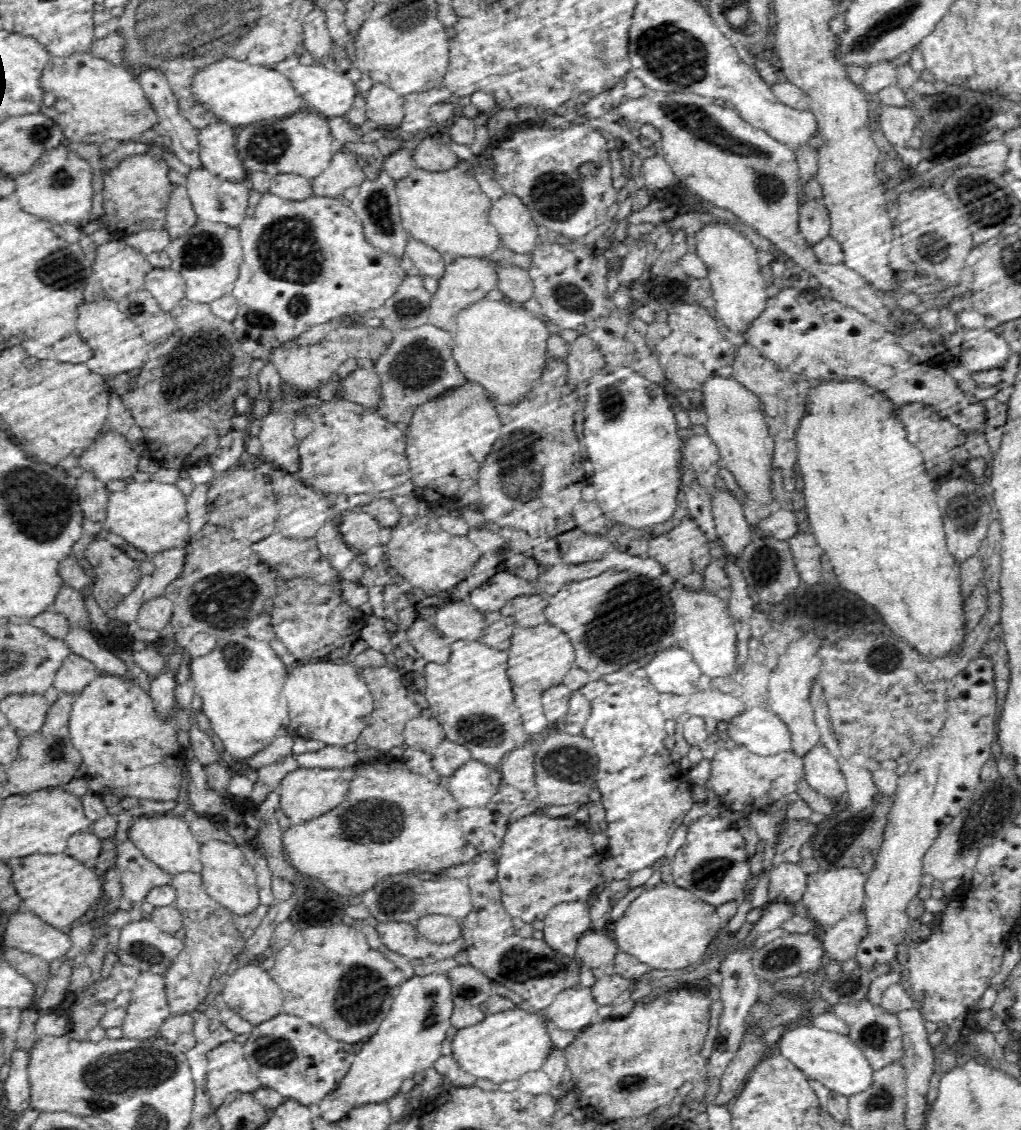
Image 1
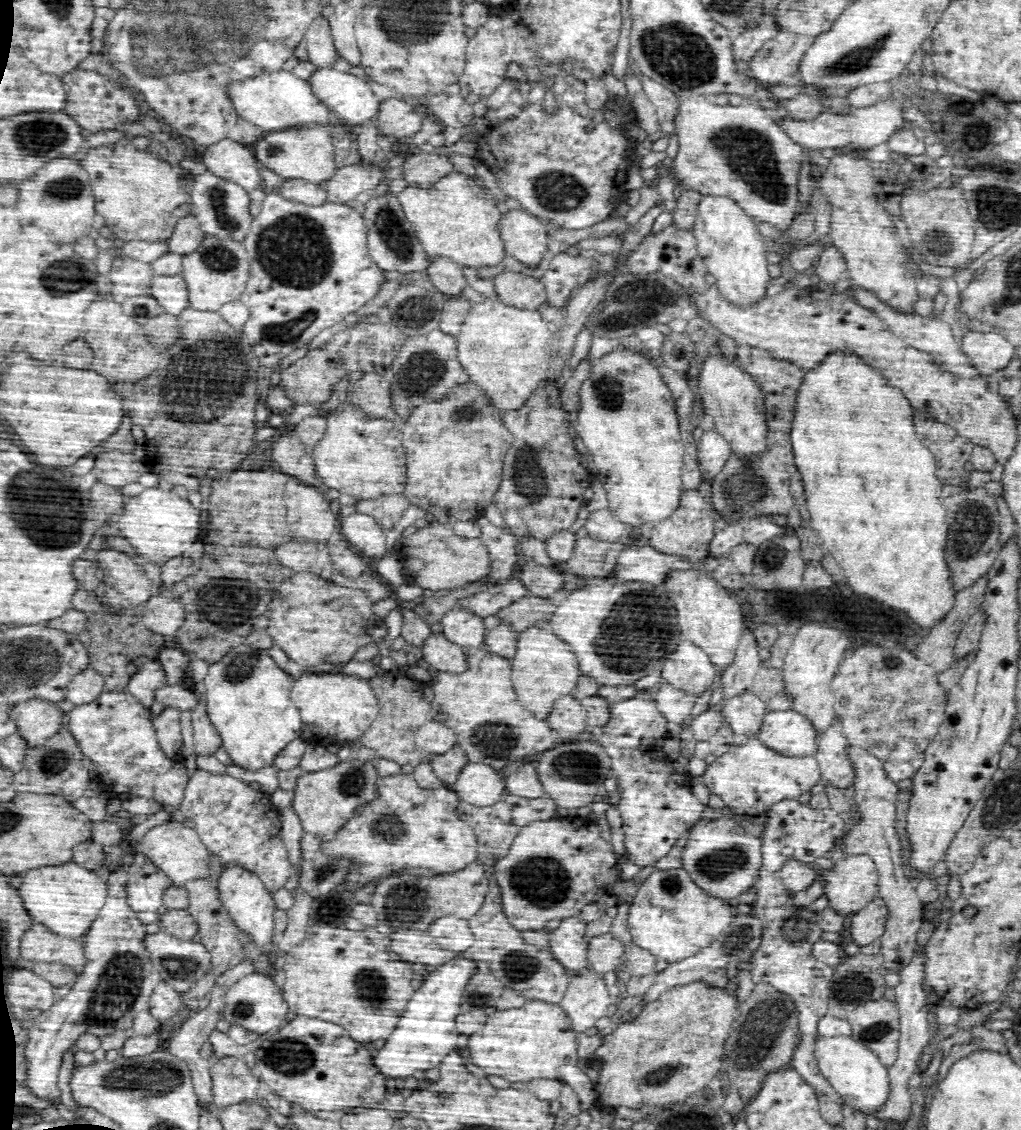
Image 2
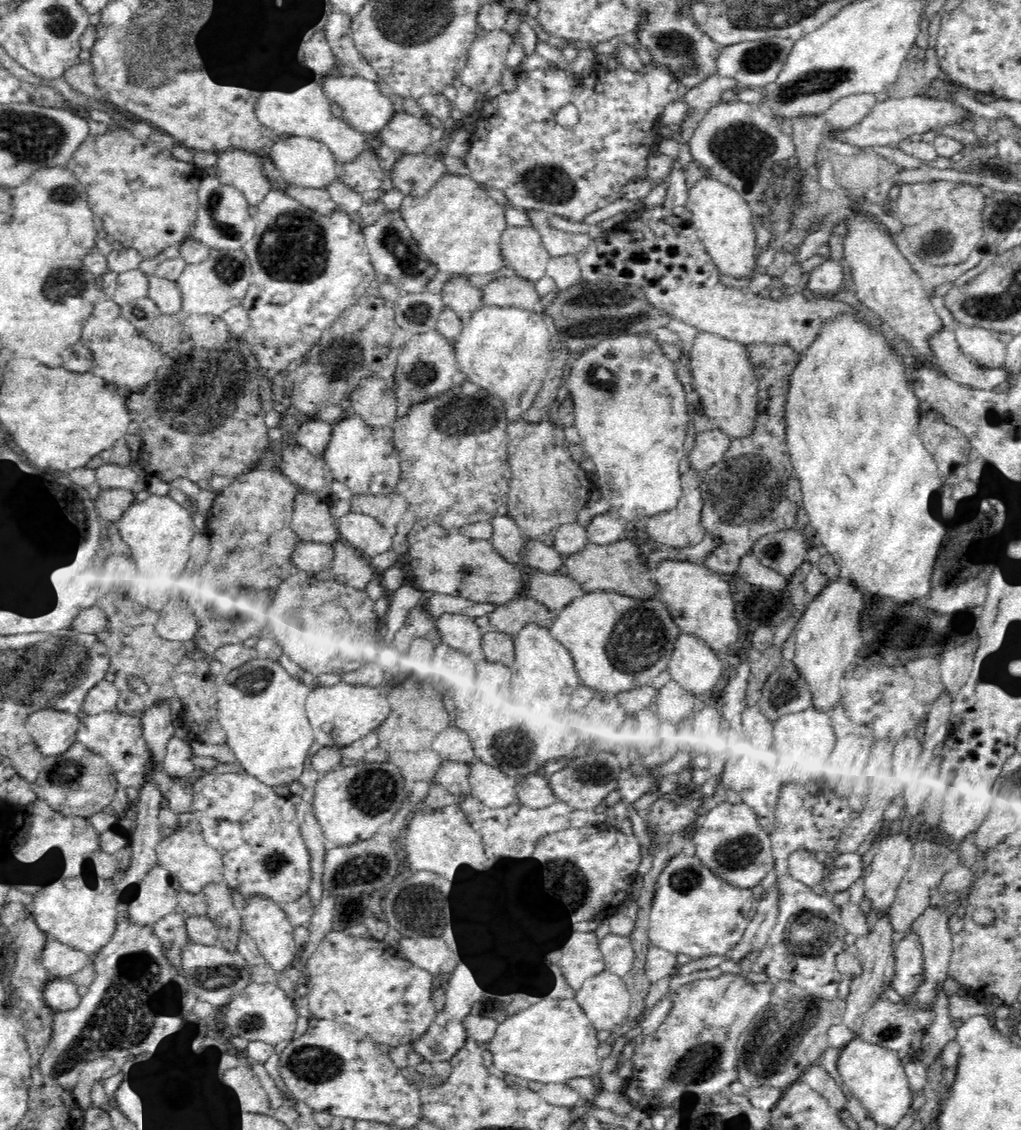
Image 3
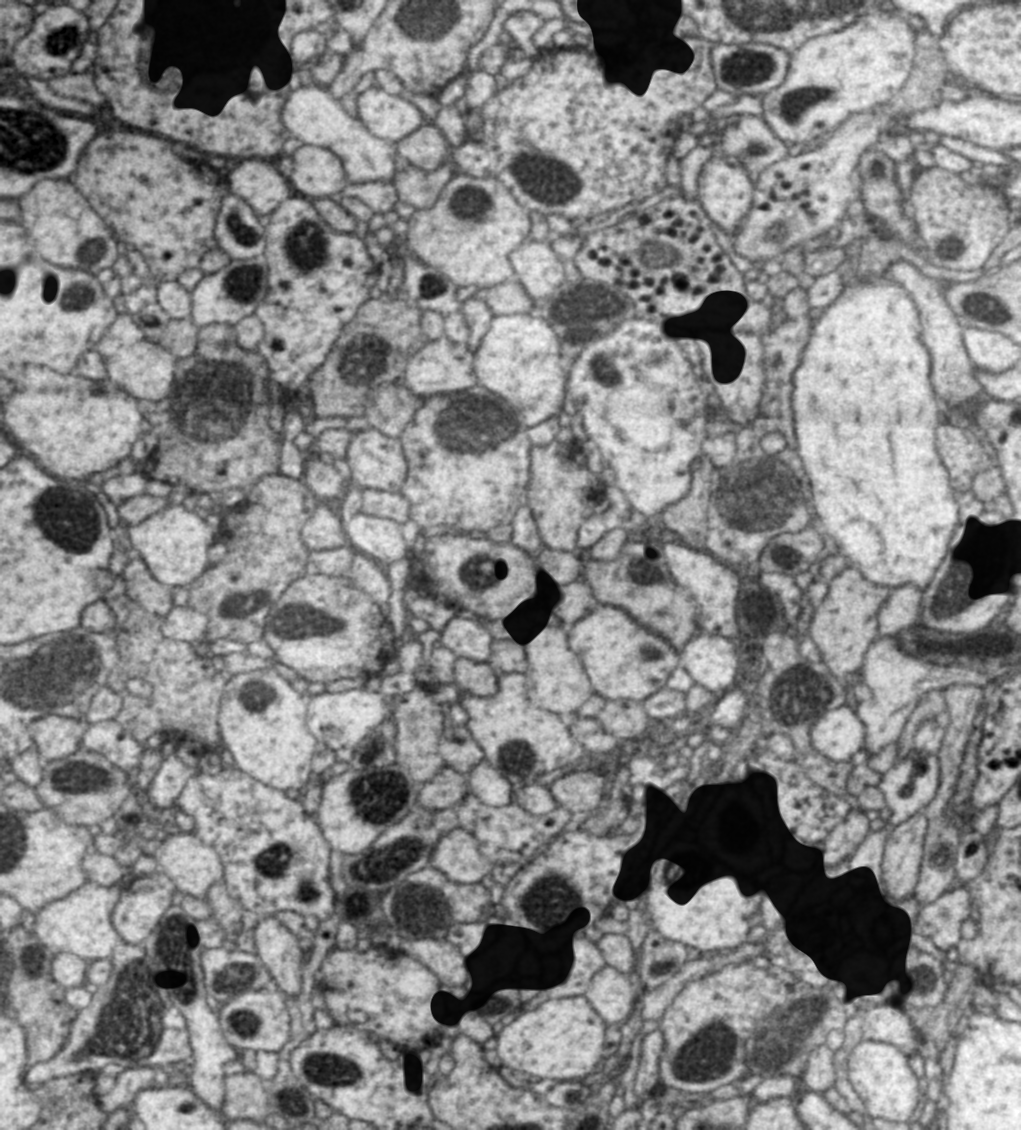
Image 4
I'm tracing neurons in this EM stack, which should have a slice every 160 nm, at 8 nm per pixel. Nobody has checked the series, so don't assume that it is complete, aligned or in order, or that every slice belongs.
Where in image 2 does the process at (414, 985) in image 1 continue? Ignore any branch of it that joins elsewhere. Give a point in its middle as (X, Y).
(425, 1035)

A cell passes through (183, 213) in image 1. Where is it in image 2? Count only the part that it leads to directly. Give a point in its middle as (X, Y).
(188, 234)

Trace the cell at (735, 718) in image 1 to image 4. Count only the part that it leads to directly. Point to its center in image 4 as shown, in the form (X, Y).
(838, 735)

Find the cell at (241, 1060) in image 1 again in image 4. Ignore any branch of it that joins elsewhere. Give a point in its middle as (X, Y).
(245, 1099)

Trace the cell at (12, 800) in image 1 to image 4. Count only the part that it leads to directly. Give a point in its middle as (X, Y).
(35, 857)

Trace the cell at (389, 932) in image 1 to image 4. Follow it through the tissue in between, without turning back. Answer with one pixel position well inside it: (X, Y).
(449, 965)

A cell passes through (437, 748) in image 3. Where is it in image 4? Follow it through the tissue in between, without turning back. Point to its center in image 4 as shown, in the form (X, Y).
(458, 749)

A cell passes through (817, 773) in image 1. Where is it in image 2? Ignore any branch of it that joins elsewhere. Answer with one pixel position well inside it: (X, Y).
(834, 766)

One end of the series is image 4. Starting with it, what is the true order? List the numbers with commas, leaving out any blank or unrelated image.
4, 3, 2, 1

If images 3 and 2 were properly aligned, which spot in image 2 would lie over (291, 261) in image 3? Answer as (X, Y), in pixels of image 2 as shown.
(297, 263)

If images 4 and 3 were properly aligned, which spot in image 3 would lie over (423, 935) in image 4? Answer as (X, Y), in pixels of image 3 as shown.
(429, 937)

